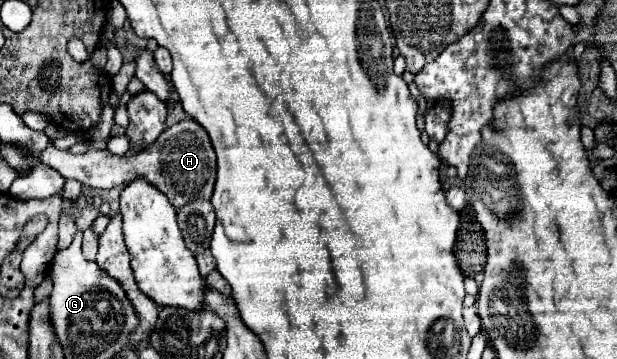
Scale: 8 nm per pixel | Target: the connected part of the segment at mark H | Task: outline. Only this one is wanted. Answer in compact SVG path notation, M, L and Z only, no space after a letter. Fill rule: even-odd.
M184 120L164 130L154 144L134 156L114 156L106 150L90 148L84 154L72 154L70 150L58 150L52 144L40 154L40 162L58 170L64 178L74 178L90 188L114 188L130 184L134 178L144 178L168 196L174 208L180 208L196 198L210 198L216 180L216 154L210 144L208 132L196 120Z

